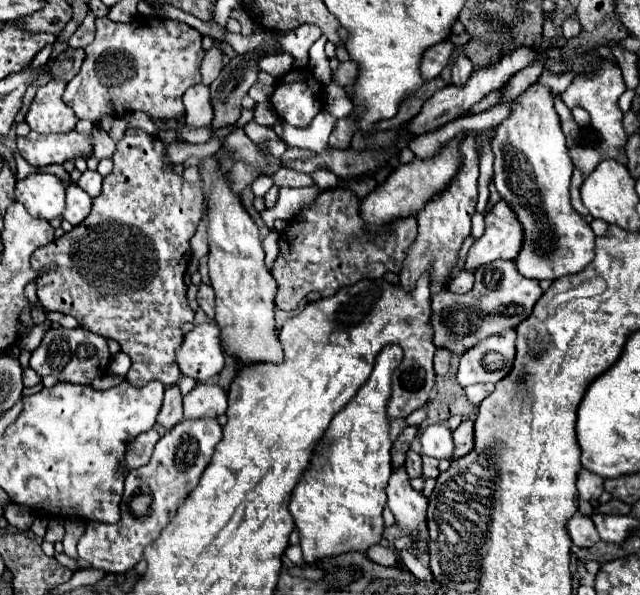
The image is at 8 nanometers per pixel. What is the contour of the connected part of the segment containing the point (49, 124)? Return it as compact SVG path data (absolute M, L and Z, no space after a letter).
M50 79L44 87L36 91L36 97L26 113L26 123L36 133L70 133L74 131L78 117L62 101L62 91L66 81Z

